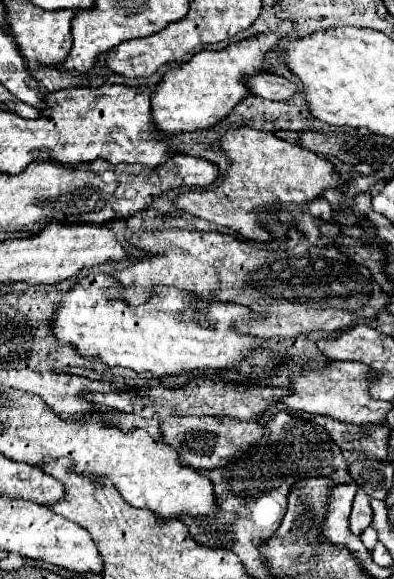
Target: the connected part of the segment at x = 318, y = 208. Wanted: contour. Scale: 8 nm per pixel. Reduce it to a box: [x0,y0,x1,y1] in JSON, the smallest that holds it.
[309,197,331,221]

